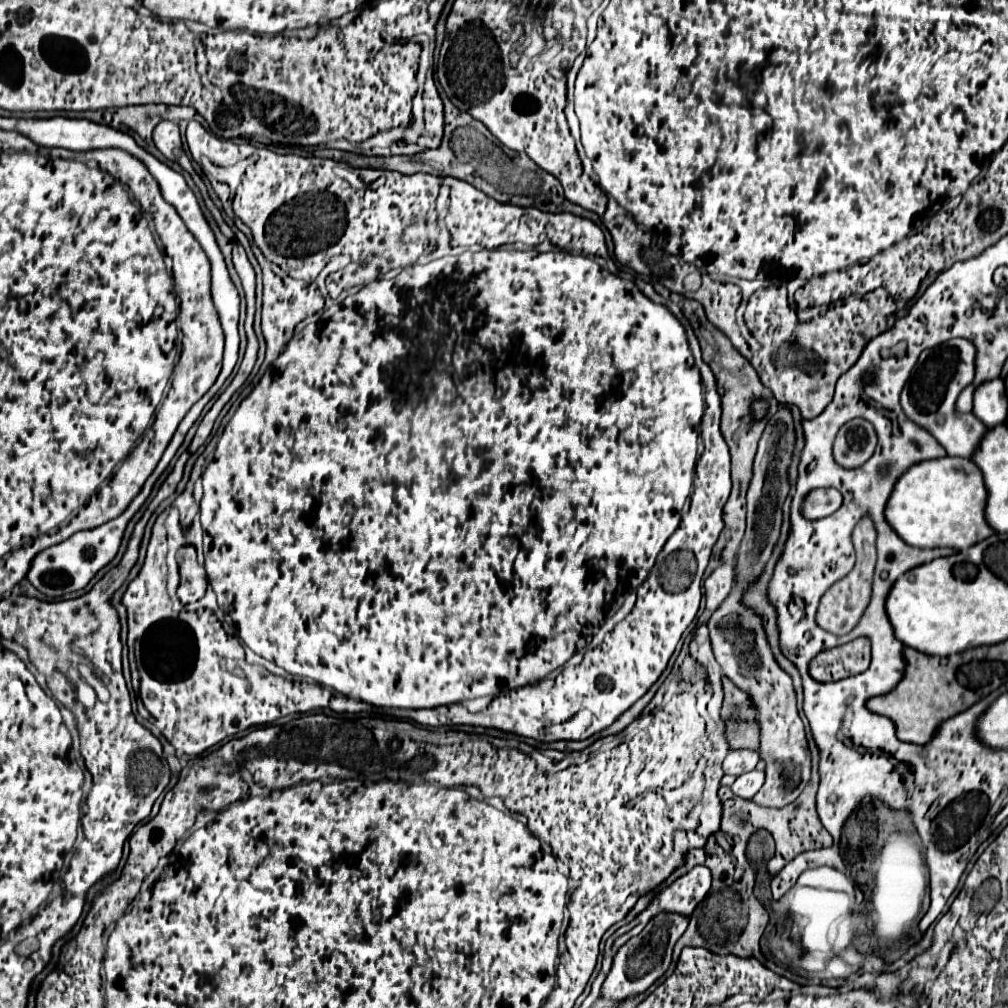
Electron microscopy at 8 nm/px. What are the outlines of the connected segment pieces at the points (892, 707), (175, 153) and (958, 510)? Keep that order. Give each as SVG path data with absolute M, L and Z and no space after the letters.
M904 648L904 658L906 658L906 676L902 678L902 682L890 694L870 698L868 708L876 714L894 720L896 736L902 742L924 746L936 736L936 730L940 728L942 722L976 704L978 694L958 684L956 680L958 664L952 664L952 660L948 658L944 662L938 656L926 656L914 648Z
M160 122L156 128L154 128L154 144L156 148L168 158L168 160L174 160L178 162L190 176L192 180L196 182L196 186L204 188L204 182L200 180L200 176L194 172L184 148L182 148L182 140L180 140L180 132L178 132L178 124L176 122Z
M936 458L926 460L912 466L906 474L900 476L896 482L890 500L886 504L886 520L896 530L896 534L910 546L916 548L954 548L964 552L966 548L974 546L978 540L986 540L994 534L990 524L986 522L986 486L980 468L966 458Z

